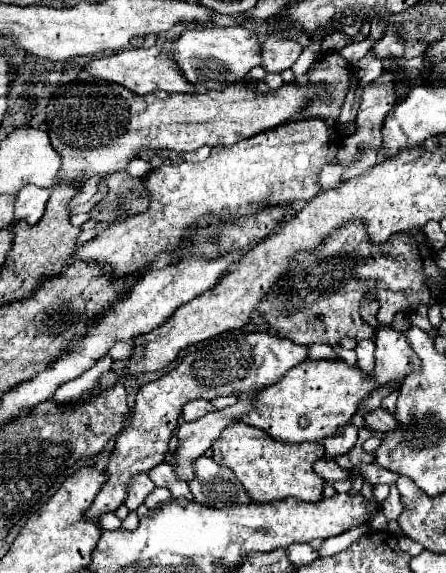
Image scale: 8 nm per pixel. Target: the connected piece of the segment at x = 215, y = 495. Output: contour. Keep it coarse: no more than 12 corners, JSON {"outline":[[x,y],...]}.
{"outline":[[206,455],[188,485],[206,507],[252,503],[232,469]]}

